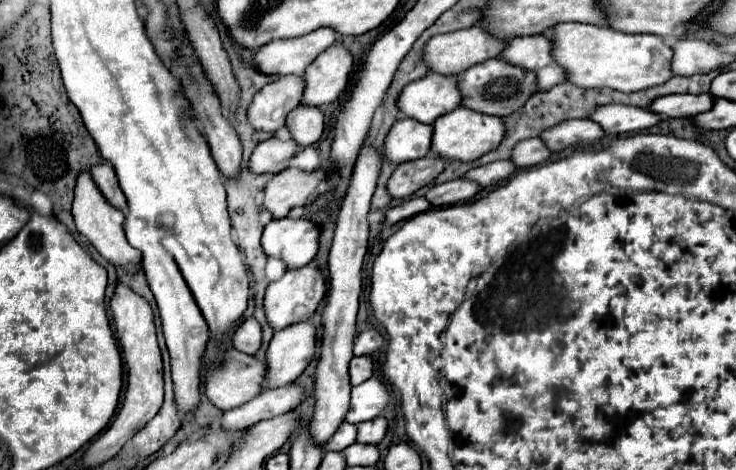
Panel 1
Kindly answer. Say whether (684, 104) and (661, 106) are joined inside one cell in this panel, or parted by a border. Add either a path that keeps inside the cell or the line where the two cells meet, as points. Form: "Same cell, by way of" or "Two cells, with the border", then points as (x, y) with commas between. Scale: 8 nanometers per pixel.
Same cell, by way of (684, 101)

